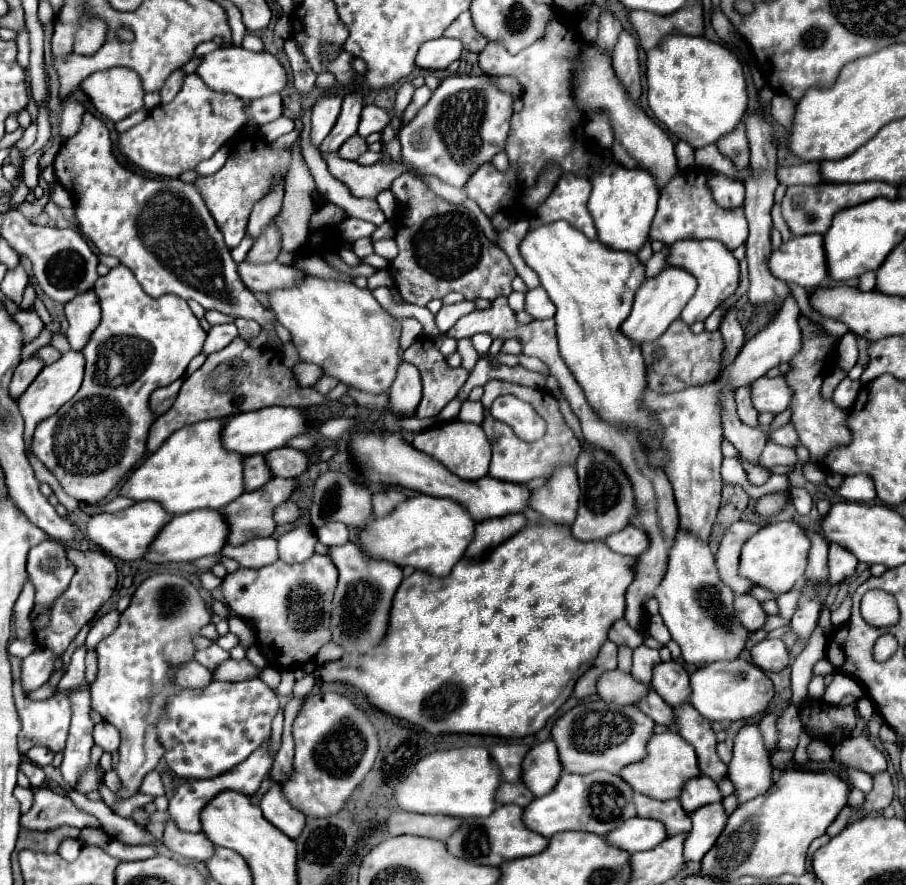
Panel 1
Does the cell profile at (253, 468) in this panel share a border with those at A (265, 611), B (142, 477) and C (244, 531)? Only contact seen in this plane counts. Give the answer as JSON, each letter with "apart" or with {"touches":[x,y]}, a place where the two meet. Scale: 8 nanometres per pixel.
{"A":"apart","B":{"touches":[242,475]},"C":{"touches":[260,486]}}

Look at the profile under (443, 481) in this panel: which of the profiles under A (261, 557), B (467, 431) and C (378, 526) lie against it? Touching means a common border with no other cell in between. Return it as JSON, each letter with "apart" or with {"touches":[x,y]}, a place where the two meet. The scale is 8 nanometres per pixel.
{"A":"apart","B":{"touches":[444,466]},"C":{"touches":[451,500]}}

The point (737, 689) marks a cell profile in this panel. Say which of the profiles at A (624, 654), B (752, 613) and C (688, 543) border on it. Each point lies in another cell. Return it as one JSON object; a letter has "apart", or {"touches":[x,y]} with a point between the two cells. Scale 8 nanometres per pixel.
{"A":"apart","B":"apart","C":{"touches":[715,661]}}

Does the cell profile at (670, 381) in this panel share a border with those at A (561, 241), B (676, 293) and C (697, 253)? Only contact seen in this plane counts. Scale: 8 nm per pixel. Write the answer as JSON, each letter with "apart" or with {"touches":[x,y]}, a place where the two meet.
{"A":{"touches":[644,365]},"B":{"touches":[662,334]},"C":{"touches":[684,322]}}

